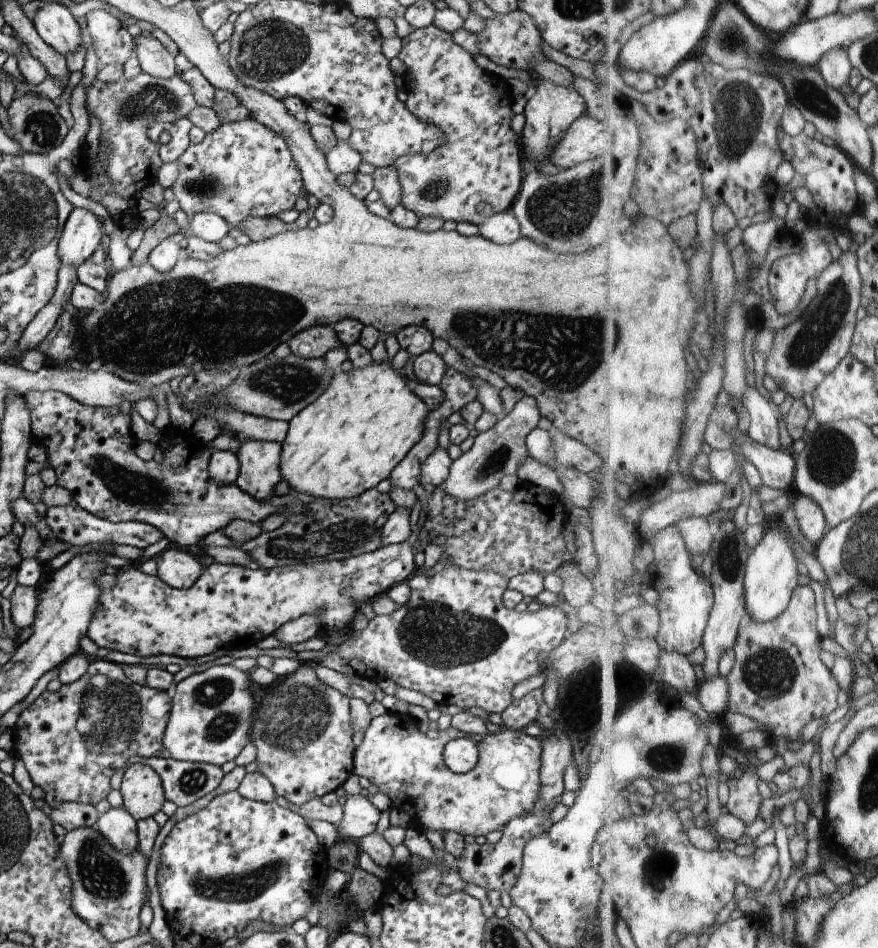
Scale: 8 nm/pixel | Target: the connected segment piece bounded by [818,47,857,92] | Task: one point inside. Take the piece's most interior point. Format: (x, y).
(837, 66)

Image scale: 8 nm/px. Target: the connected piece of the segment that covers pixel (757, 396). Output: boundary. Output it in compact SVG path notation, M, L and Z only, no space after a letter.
M748 386L744 402L751 415L751 438L761 444L783 449L780 408L772 400L768 400L756 386Z

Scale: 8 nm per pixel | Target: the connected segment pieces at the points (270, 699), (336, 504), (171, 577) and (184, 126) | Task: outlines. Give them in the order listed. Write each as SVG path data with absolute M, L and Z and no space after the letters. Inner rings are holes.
M311 662L300 663L292 674L263 687L255 704L249 742L256 748L258 773L270 780L277 796L302 806L312 798L340 791L353 774L358 740L350 722L350 702L316 676Z
M376 488L345 500L330 501L312 497L310 502L303 505L302 512L292 514L283 526L273 532L261 532L254 540L240 544L239 548L265 570L294 567L308 562L343 560L380 549L382 528L397 510L389 494L382 494Z
M169 546L157 556L158 578L171 588L191 588L202 575L203 568L193 550Z
M185 117L174 123L152 124L148 128L149 140L158 144L158 154L162 163L168 164L177 161L189 148L192 144L189 138L192 127L192 122Z

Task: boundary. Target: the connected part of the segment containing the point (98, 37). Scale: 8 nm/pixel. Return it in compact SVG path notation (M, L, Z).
M91 10L86 14L86 20L93 31L91 39L101 64L124 65L132 54L133 46L133 38L127 29L109 19L109 13L104 10Z

